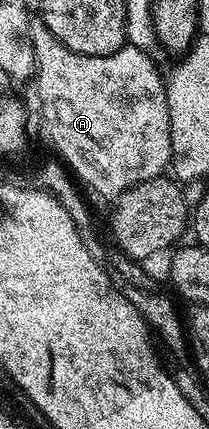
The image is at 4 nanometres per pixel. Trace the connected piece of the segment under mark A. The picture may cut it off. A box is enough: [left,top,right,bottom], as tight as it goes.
[29,18,171,197]

